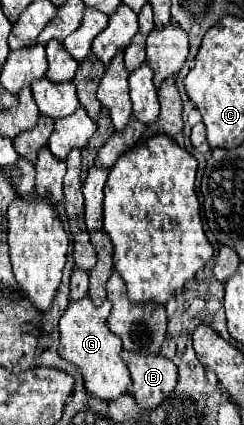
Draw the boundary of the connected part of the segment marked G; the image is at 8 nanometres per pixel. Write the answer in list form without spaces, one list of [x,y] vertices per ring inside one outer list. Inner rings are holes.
[[[83,297],[79,301],[71,301],[67,311],[59,319],[59,331],[61,331],[59,355],[81,369],[87,395],[103,401],[119,399],[121,395],[129,393],[131,385],[129,369],[121,361],[121,339],[107,327],[109,311],[111,301],[103,301],[103,305],[95,307],[89,297]]]

